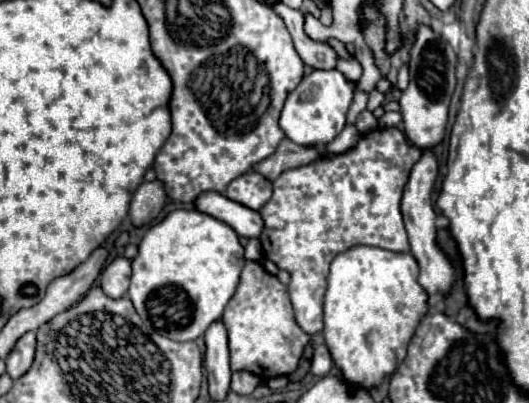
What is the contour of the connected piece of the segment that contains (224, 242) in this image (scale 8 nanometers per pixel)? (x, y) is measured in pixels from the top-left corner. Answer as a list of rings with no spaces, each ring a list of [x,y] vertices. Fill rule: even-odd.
[[[174,209],[172,213],[166,215],[164,221],[150,227],[142,237],[138,255],[132,261],[132,283],[128,297],[148,329],[174,341],[194,341],[206,331],[206,327],[212,321],[222,317],[222,311],[238,285],[242,265],[244,265],[244,247],[240,245],[238,235],[230,225],[196,209]],[[164,287],[170,287],[172,291],[156,293],[158,289]]]

